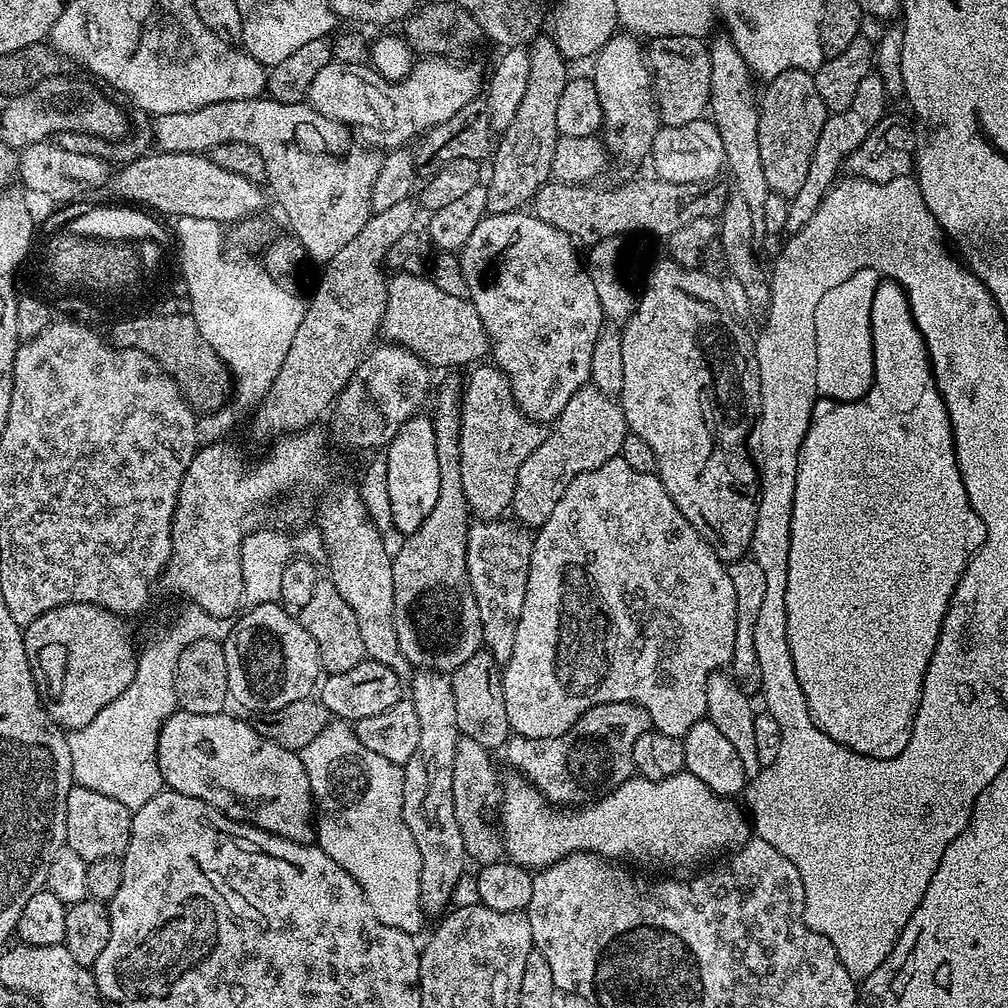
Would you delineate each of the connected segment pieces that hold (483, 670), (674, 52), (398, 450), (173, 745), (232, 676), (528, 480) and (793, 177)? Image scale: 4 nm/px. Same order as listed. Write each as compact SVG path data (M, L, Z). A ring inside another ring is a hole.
M487 650L478 651L468 662L462 662L462 666L458 666L456 671L451 673L450 679L461 736L474 738L478 746L489 750L503 749L508 742L510 729L506 718L501 661L494 659Z
M658 36L646 44L646 59L652 73L652 91L660 123L666 127L684 126L701 119L709 111L710 54L708 44L698 36Z
M416 414L405 421L386 447L387 489L390 496L392 527L401 537L414 534L430 515L438 499L438 453L434 451L434 426L431 415Z
M177 710L165 720L158 734L156 761L165 785L171 791L190 794L210 806L214 806L231 820L241 820L243 824L252 824L263 832L272 832L287 840L299 844L311 844L316 838L314 823L314 801L310 790L310 778L302 766L299 755L274 742L267 740L248 721L236 716L218 714L190 714Z
M279 603L254 604L247 610L248 613L245 611L231 625L230 631L223 641L231 699L235 703L237 700L242 707L249 708L252 714L282 710L282 706L290 706L290 702L309 699L317 691L322 680L318 642L314 642L314 638L310 638L310 634L300 625L299 619L289 609Z
M590 382L579 388L574 398L566 402L566 410L562 410L560 417L547 429L542 446L522 462L522 470L518 470L518 482L514 486L511 515L523 527L539 530L575 476L587 468L597 468L602 466L602 462L617 459L622 442L629 434L624 412L613 397L602 394L602 390Z
M798 69L783 71L782 74L776 75L772 80L767 81L765 88L765 92L761 93L758 100L758 148L761 151L762 170L769 191L791 198L806 182L814 147L818 144L818 137L830 113L825 103L822 102L822 98L819 97L815 75L808 71Z

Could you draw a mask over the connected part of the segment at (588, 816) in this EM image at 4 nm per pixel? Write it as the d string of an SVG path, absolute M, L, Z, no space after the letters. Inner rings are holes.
M686 771L661 780L627 780L583 806L551 804L527 780L515 779L507 781L503 789L499 816L504 823L502 839L507 855L525 869L548 868L575 852L595 852L628 866L641 864L684 874L735 852L750 838L749 821L742 808L740 813L737 801L716 796L706 782L698 782Z

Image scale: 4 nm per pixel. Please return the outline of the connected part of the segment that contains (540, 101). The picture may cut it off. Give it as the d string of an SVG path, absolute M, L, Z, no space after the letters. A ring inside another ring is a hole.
M537 35L531 41L528 48L530 79L526 81L526 94L522 94L522 103L518 105L518 114L514 114L514 122L499 133L491 157L492 177L486 180L486 206L491 214L521 211L535 198L536 191L549 183L552 175L554 146L561 138L558 130L558 98L562 98L562 90L566 90L570 73L556 41L551 35L544 35Z

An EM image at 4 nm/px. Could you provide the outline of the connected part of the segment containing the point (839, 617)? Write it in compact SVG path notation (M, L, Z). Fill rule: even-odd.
M817 399L798 454L794 506L790 514L786 638L790 646L790 658L794 658L794 674L798 674L798 686L802 686L802 694L806 694L806 706L818 730L858 754L873 756L875 760L889 760L902 754L902 750L906 750L910 742L912 723L920 705L924 675L930 666L934 646L938 646L938 634L946 618L948 603L952 600L966 566L972 561L972 555L979 550L986 538L986 526L982 518L978 518L966 494L960 468L952 468L952 460L948 460L944 452L932 452L932 448L924 448L924 444L920 444L916 436L900 432L900 428L896 428L896 424L888 424L888 420L880 416L880 412L872 412L872 408L856 408L856 400L849 403L852 408L844 412L844 420L840 420L840 440L836 440L836 401Z

